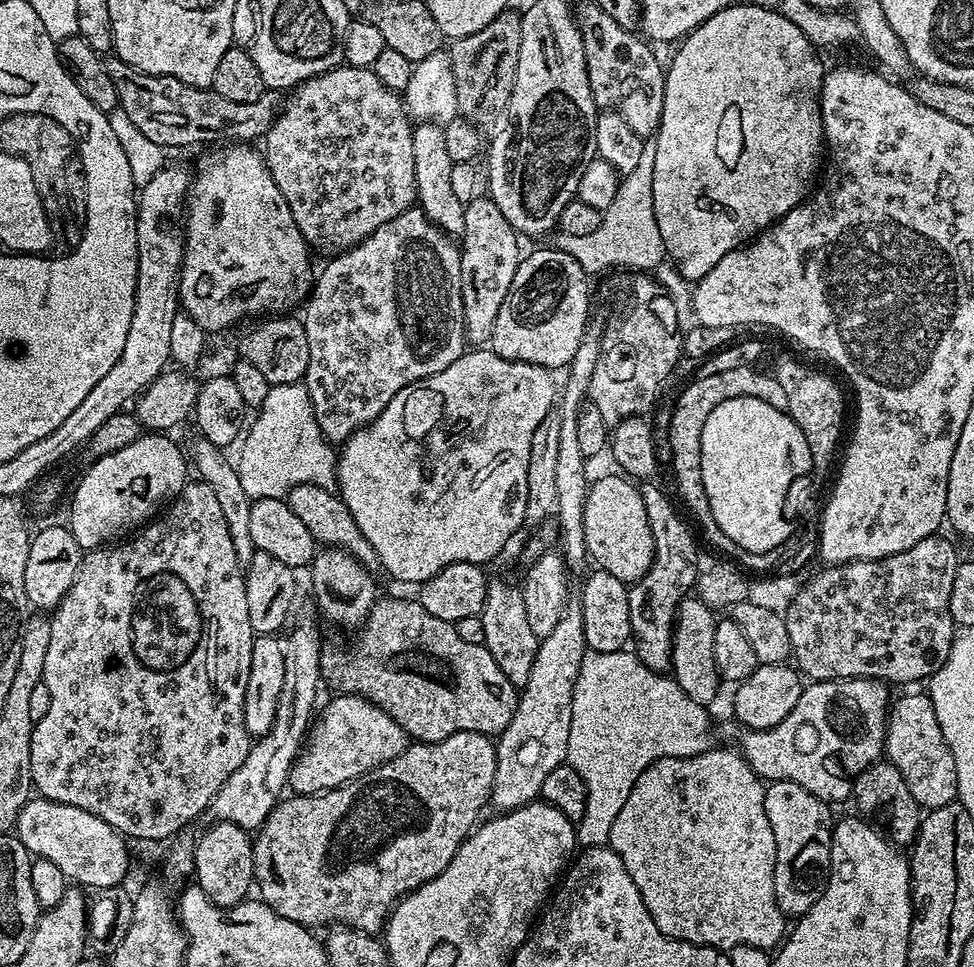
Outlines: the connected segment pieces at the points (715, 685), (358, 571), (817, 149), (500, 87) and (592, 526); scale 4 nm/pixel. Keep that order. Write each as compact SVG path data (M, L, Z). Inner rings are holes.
M685 598L680 601L680 611L676 614L676 632L672 635L671 675L678 686L694 698L694 702L708 706L720 692L722 681L714 660L714 630L717 613L707 608L698 598Z
M331 546L321 547L317 551L312 557L310 571L312 571L312 592L316 595L314 604L319 613L340 628L359 629L378 599L373 573L346 549Z
M736 2L730 8L718 10L718 14L706 18L706 22L702 22L693 32L684 36L678 46L680 49L677 50L672 65L669 63L666 68L662 118L660 129L656 131L654 137L657 150L654 161L653 202L667 259L676 265L685 280L695 282L710 274L710 270L714 270L714 266L718 266L718 262L722 262L726 254L755 240L764 229L804 203L809 195L813 187L812 175L815 172L817 175L821 171L822 157L826 152L824 120L820 117L820 86L826 75L826 67L824 68L823 62L820 61L821 53L818 48L798 26L790 22L790 19L784 17L776 8L763 8L754 2L748 4Z
M505 10L490 26L482 26L478 34L470 34L451 45L454 84L458 94L458 113L475 124L484 134L495 134L508 119L510 94L514 90L518 70L518 46L522 46L520 16Z
M615 475L591 481L584 507L586 546L591 563L596 563L593 565L599 571L614 574L614 578L631 586L650 570L654 558L654 534L650 532L650 518L646 516L640 488L631 479Z

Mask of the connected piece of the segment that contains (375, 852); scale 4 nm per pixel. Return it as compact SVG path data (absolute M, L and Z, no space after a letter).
M459 732L438 744L409 743L404 752L398 754L398 758L370 770L365 776L351 780L349 784L331 788L315 796L292 794L281 799L274 805L264 823L260 825L252 841L252 857L254 858L252 875L255 887L258 889L259 899L290 922L298 922L305 926L313 926L312 924L343 926L369 934L383 933L388 916L398 901L407 896L409 892L413 892L418 886L438 878L438 874L442 874L442 870L446 870L446 866L450 866L454 854L460 849L460 843L477 827L478 821L481 819L480 811L483 810L484 804L486 808L492 795L495 770L496 746L493 737L483 736L480 732Z

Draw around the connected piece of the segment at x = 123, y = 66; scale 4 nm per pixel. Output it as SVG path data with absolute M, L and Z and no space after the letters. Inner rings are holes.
M112 58L107 61L108 73L110 79L114 82L114 90L118 90L118 107L126 111L130 116L131 121L138 126L139 130L142 130L144 134L151 141L156 142L158 146L164 150L170 150L170 148L188 148L191 144L204 144L207 140L224 140L220 142L256 142L259 141L270 130L270 126L275 122L277 114L279 114L282 107L282 96L279 91L266 90L262 94L262 98L258 98L258 102L230 102L226 98L222 98L222 94L213 92L211 88L195 88L190 86L186 82L182 82L178 78L170 78L169 76L159 76L158 74L146 74L142 70L138 70L134 66L130 66L126 62Z

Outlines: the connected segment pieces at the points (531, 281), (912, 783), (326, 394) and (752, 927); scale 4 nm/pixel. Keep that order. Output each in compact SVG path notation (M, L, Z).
M556 247L540 248L529 256L527 253L514 282L510 282L510 294L506 294L498 318L494 318L491 351L507 360L530 362L549 370L567 369L589 327L588 281L590 276L578 261Z
M912 692L909 696L895 697L894 703L891 705L888 714L888 739L886 741L886 756L898 771L902 774L902 779L906 781L906 790L910 790L910 794L914 794L914 802L920 804L921 809L931 810L938 806L946 806L953 803L957 799L956 791L958 790L958 770L954 766L954 754L950 754L950 746L946 746L946 738L942 734L942 726L938 726L938 714L934 714L934 706L932 700L928 695Z
M416 206L398 214L398 218L386 222L386 226L378 226L378 230L374 230L374 234L370 234L362 243L355 244L346 252L333 255L329 260L332 261L321 270L320 277L317 280L315 277L306 296L308 305L302 313L306 338L310 341L310 366L306 370L302 383L308 389L310 402L313 403L316 411L318 426L321 427L325 439L332 446L340 446L352 436L352 433L358 431L359 428L365 428L374 418L378 418L378 414L386 410L390 398L394 398L398 390L410 386L416 380L438 374L438 370L446 370L450 362L457 360L466 351L462 308L462 270L460 269L460 250L454 243L453 237L432 224Z
M713 747L697 756L683 756L682 758L662 758L655 760L634 782L630 790L630 798L622 805L618 818L614 818L614 826L610 826L610 838L607 847L612 848L622 858L622 866L626 866L626 874L634 878L634 886L638 886L638 894L642 894L642 902L646 902L646 910L654 918L654 926L662 930L675 940L701 944L711 948L730 950L734 946L758 946L765 950L772 950L785 939L786 917L774 898L774 866L776 865L776 847L774 846L774 830L770 830L770 818L766 818L764 805L764 790L766 784L757 776L743 755L739 751L731 752L728 748Z

